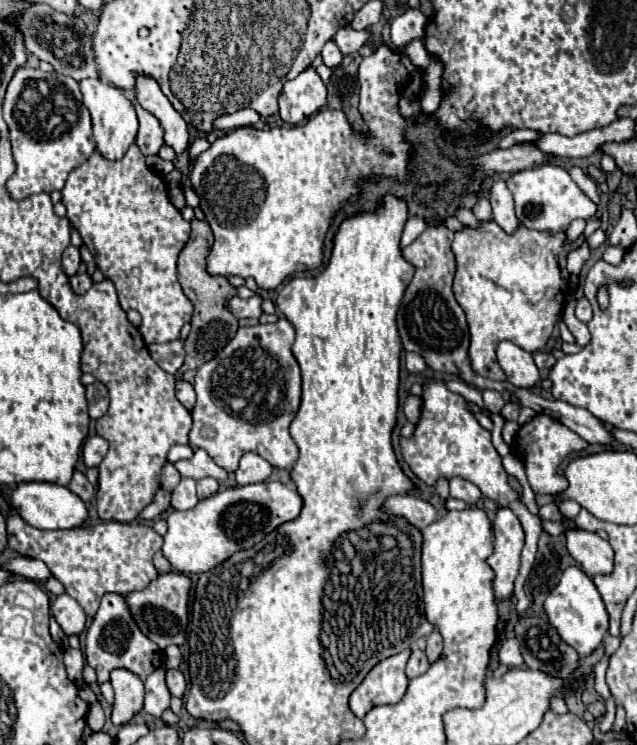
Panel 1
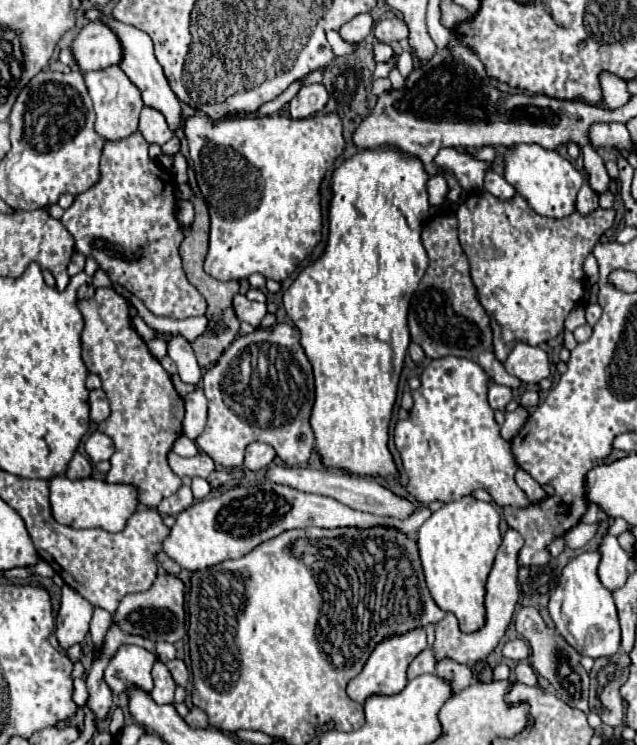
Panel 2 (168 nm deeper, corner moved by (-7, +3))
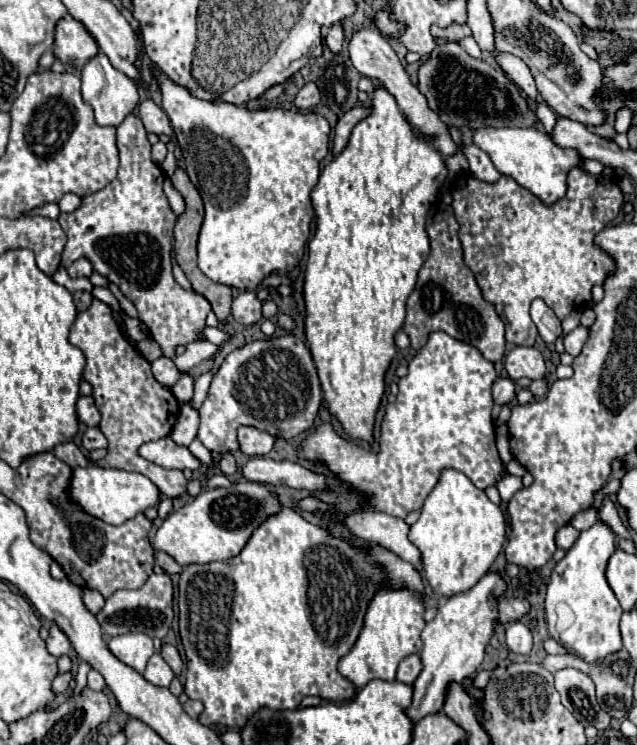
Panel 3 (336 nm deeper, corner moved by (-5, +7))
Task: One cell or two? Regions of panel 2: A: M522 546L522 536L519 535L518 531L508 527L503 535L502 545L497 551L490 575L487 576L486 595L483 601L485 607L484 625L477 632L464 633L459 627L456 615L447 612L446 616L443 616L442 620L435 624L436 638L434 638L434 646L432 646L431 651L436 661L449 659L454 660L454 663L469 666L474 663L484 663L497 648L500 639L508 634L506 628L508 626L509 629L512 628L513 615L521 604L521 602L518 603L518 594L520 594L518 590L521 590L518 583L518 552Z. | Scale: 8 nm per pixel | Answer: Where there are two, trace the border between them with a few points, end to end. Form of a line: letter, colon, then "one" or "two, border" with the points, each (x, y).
A: one

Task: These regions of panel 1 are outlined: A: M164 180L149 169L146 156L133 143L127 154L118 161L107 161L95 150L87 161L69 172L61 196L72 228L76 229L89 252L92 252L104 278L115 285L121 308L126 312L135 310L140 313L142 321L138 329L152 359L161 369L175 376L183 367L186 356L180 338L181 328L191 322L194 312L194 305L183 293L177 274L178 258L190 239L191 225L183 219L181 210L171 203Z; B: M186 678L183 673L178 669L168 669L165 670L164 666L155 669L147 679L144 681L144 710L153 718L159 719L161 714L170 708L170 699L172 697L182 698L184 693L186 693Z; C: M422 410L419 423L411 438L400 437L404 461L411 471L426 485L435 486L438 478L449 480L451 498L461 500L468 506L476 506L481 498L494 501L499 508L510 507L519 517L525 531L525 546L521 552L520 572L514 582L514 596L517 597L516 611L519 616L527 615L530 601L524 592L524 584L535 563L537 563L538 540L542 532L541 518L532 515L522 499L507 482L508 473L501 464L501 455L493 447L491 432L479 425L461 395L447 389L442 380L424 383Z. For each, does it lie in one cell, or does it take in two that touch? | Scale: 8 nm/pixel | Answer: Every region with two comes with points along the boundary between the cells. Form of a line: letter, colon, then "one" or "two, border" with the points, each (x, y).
A: two, border (179, 338), (164, 342), (152, 342), (148, 346)
B: two, border (166, 670), (165, 683), (172, 696)
C: two, border (449, 480), (455, 475), (470, 480), (478, 488), (482, 497)

